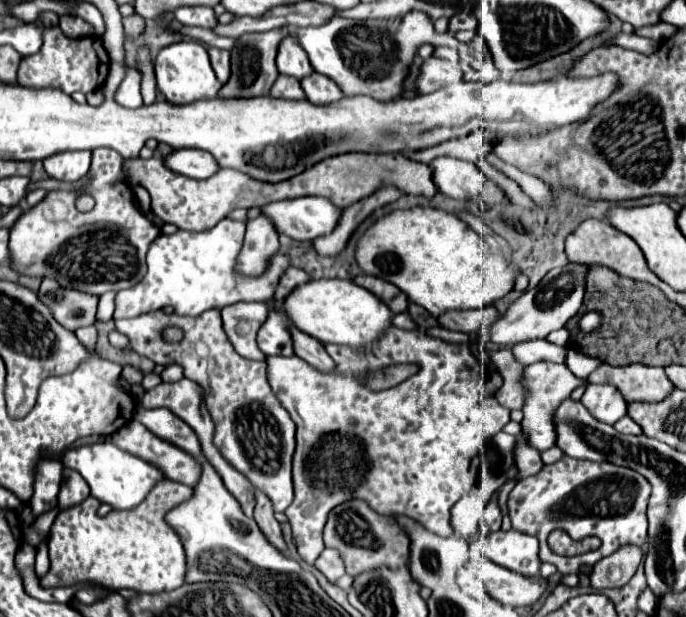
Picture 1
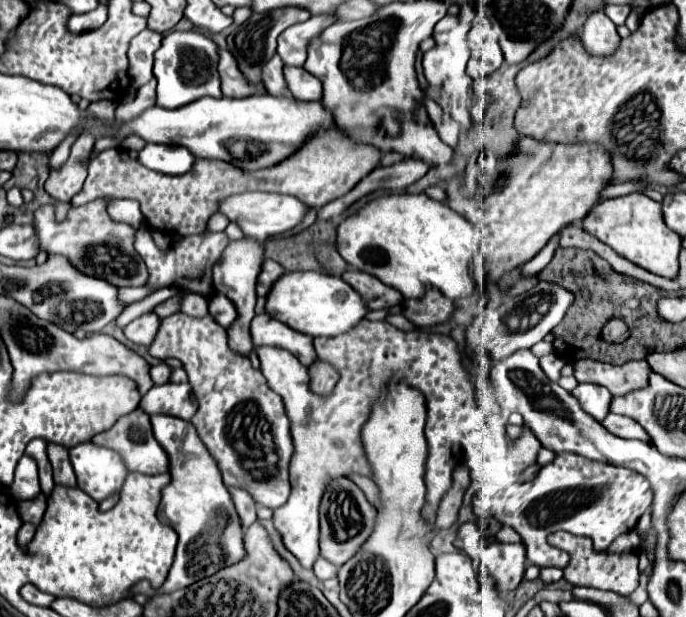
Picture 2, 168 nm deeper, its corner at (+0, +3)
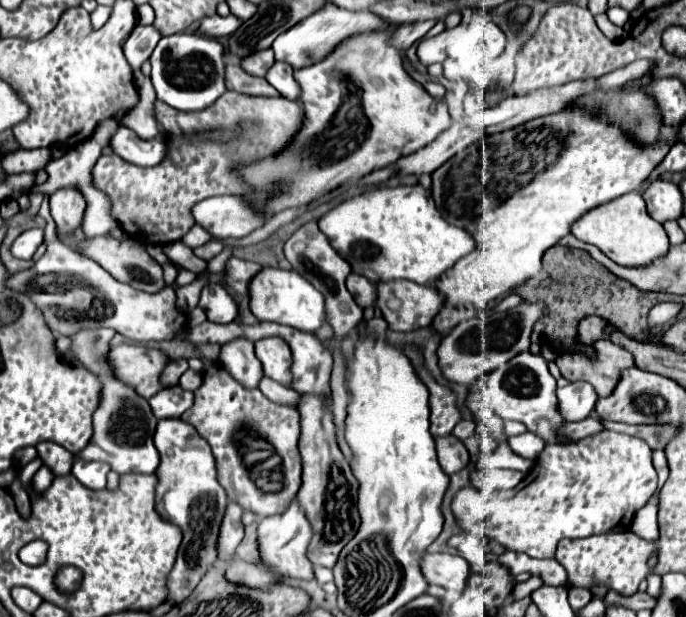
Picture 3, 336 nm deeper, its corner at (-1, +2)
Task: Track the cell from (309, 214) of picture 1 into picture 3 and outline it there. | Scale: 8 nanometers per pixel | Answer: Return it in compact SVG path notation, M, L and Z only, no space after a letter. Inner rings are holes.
M237 195L209 197L193 205L191 209L195 225L201 225L215 239L245 237L261 227L267 217L257 213L247 201Z

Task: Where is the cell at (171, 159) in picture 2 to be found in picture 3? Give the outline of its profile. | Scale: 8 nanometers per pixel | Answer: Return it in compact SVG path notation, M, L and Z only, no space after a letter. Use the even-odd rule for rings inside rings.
M119 125L113 133L109 147L115 155L135 165L157 165L165 157L165 145L159 139L139 139L131 129Z

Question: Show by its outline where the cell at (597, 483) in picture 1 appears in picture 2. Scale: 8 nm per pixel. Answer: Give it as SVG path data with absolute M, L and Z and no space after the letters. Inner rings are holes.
M570 452L556 454L550 464L542 466L534 480L524 484L509 482L509 472L514 473L511 476L520 472L512 472L508 465L500 465L498 478L496 468L490 468L490 462L473 462L468 468L470 477L485 479L485 502L495 502L492 507L494 516L500 520L500 524L512 526L522 536L528 562L538 566L568 566L569 555L546 542L550 532L564 530L576 536L588 536L594 542L594 550L606 550L612 540L616 540L616 536L634 530L640 516L652 504L650 484L638 472L622 466L594 462ZM489 489L494 490L495 499L487 499Z

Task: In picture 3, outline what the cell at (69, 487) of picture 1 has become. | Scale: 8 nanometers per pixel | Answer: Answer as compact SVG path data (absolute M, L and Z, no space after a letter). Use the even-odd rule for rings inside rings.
M43 441L35 445L39 457L43 459L43 463L55 473L55 475L67 475L71 471L73 459L75 455L69 453L67 449L63 449L61 445L53 443L53 441Z

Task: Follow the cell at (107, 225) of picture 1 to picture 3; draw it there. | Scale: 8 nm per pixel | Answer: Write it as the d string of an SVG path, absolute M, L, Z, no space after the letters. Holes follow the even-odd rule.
M95 237L95 239L87 239L85 243L81 243L81 253L91 257L93 261L97 261L107 273L111 273L117 281L127 283L139 291L147 291L147 293L157 293L165 287L163 281L163 267L147 253L145 245L137 243L137 241L117 241L113 237Z

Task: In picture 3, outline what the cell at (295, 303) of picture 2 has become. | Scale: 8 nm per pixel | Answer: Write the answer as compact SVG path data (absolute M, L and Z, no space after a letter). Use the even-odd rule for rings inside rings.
M263 267L253 281L249 281L249 309L259 321L273 321L289 325L299 331L317 331L325 323L325 301L313 285L295 271Z

